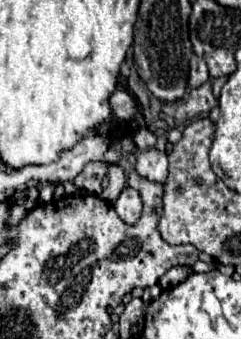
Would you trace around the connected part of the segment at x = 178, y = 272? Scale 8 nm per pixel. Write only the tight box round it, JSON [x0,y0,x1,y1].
[162,267,190,287]

